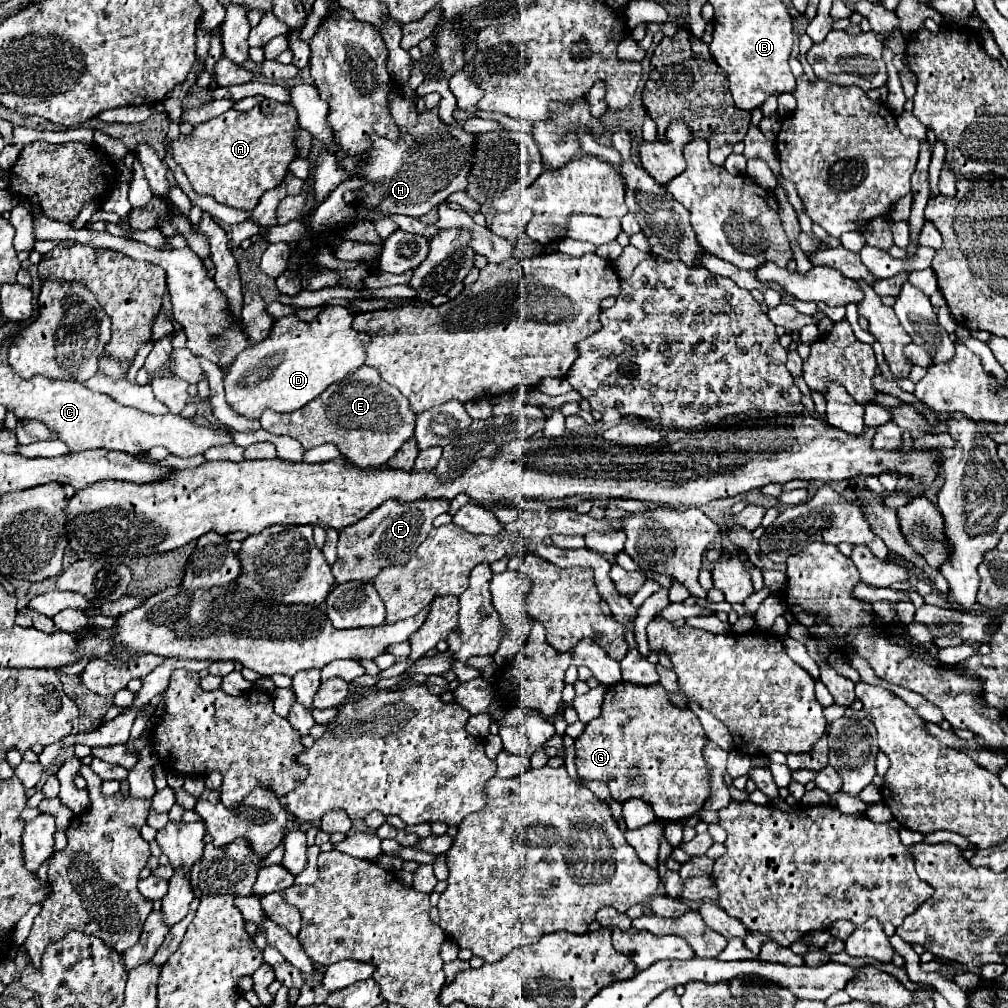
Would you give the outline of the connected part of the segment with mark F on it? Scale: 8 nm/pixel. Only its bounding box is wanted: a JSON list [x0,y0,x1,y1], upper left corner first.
[332,500,450,584]

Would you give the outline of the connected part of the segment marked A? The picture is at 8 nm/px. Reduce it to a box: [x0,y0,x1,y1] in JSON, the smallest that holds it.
[170,100,296,210]

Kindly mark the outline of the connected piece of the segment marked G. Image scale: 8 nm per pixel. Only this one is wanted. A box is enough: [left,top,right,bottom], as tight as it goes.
[576,682,710,822]

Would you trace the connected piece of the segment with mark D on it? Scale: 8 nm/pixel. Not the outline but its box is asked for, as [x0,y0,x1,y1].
[224,306,366,418]

